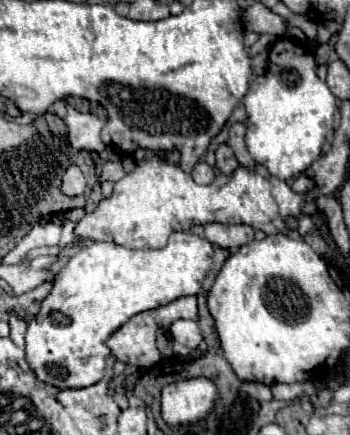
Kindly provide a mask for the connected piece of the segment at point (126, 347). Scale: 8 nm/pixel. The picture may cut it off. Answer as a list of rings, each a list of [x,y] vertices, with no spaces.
[[[179,297],[163,307],[157,307],[157,309],[151,309],[151,311],[143,311],[135,317],[131,317],[119,331],[115,331],[107,345],[111,349],[111,355],[117,359],[117,361],[123,361],[123,363],[131,363],[131,365],[137,365],[137,367],[153,367],[159,363],[161,355],[159,355],[159,349],[155,345],[155,333],[157,329],[169,329],[173,321],[177,319],[197,319],[197,299],[195,297]]]

